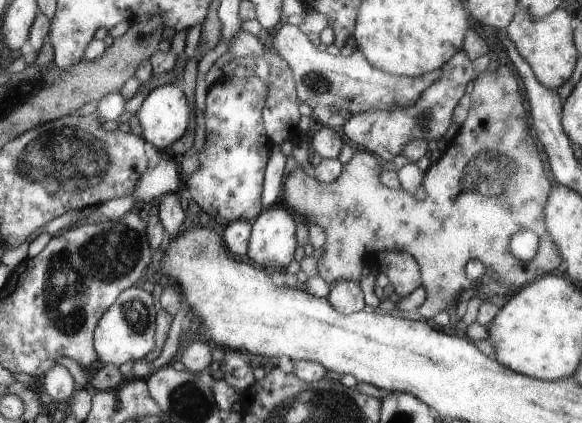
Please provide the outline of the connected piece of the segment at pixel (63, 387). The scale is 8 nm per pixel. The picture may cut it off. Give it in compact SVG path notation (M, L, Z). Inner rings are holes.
M56 364L42 376L39 390L47 405L57 405L64 401L68 402L76 386L68 369L61 364Z

